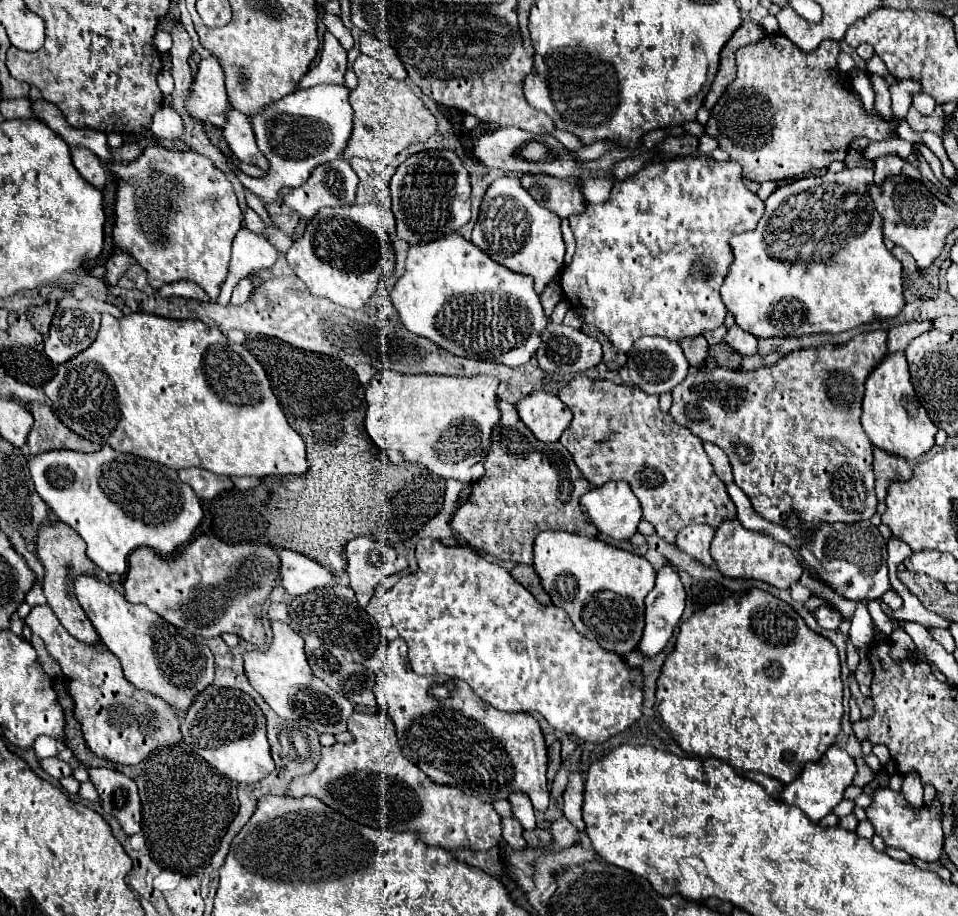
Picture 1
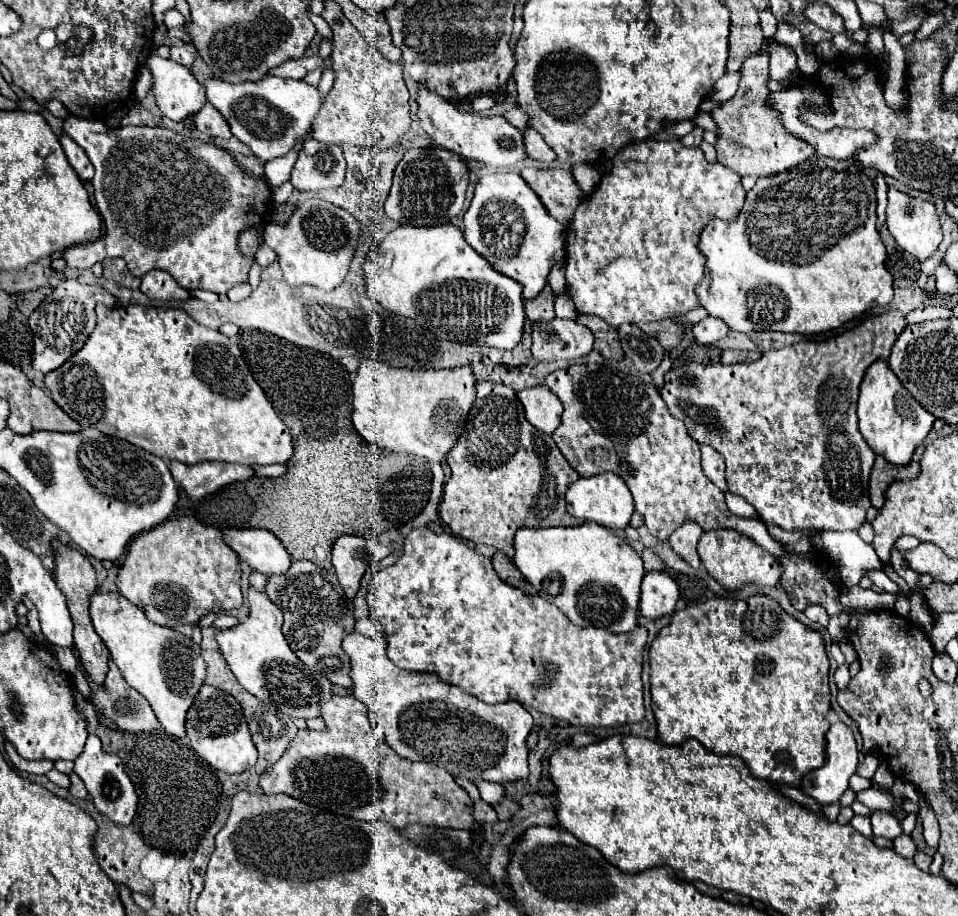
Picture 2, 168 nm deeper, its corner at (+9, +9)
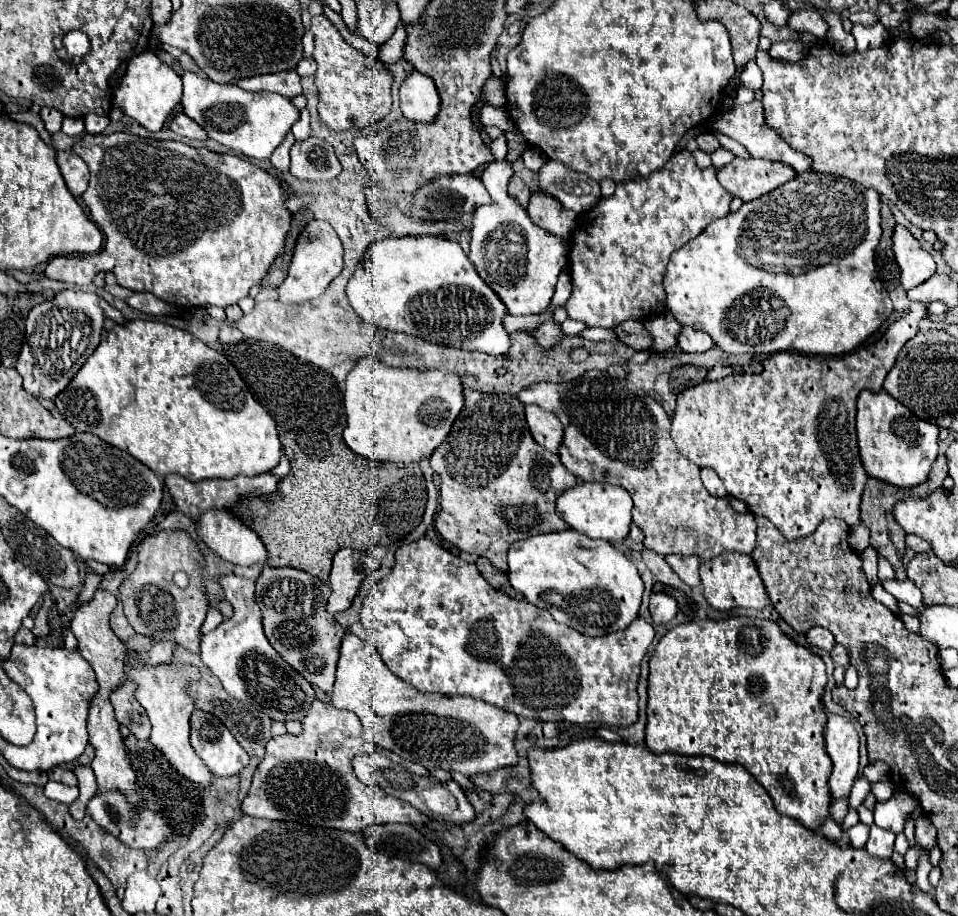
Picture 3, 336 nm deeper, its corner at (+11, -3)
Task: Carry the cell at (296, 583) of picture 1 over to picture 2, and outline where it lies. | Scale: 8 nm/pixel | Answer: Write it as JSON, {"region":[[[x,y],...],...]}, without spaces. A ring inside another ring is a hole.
{"region":[[[225,527],[223,537],[225,543],[233,547],[233,551],[237,551],[241,561],[249,563],[251,569],[265,575],[285,573],[285,569],[289,569],[289,565],[293,563],[281,541],[265,529]]]}

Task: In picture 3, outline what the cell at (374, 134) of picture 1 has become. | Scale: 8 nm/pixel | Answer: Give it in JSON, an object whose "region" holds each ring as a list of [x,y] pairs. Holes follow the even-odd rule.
{"region":[[[324,14],[311,19],[311,31],[315,33],[315,61],[317,61],[317,89],[319,89],[319,119],[331,131],[343,133],[353,129],[365,129],[375,121],[381,121],[391,111],[391,85],[395,75],[385,63],[369,59],[359,49],[351,47],[339,33],[339,29]]]}

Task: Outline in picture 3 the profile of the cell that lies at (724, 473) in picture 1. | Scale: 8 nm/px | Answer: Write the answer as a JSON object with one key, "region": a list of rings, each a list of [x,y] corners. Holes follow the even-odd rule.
{"region":[[[701,469],[701,481],[705,485],[705,489],[715,495],[715,497],[727,497],[727,491],[721,483],[721,479],[717,477],[717,473],[713,469]]]}

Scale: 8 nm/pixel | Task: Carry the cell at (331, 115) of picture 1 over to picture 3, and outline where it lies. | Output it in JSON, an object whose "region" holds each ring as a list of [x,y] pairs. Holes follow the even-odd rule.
{"region":[[[183,73],[182,81],[181,104],[185,115],[197,121],[211,139],[225,141],[233,151],[247,157],[269,159],[301,115],[291,99],[275,93],[251,93],[237,85],[219,85],[209,77],[199,77],[195,73]]]}

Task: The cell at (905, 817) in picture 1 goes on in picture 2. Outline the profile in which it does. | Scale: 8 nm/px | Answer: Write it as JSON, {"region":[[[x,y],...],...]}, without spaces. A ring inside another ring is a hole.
{"region":[[[873,811],[871,815],[871,823],[873,823],[873,835],[875,837],[887,837],[887,839],[895,839],[901,835],[901,823],[897,817],[885,813],[885,811]]]}

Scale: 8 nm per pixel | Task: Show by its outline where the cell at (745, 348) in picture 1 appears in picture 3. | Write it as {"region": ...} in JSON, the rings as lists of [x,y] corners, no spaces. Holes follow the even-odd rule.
{"region":[[[683,327],[681,335],[679,335],[679,347],[681,347],[685,353],[707,351],[707,349],[711,349],[713,345],[715,345],[713,339],[711,339],[705,331],[699,331],[699,329],[693,329],[693,327]]]}

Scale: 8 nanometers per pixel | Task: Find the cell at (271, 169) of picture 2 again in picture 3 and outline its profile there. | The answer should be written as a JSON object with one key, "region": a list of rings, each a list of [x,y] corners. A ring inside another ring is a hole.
{"region":[[[303,109],[301,111],[300,118],[291,127],[296,141],[303,141],[311,135],[311,115],[309,115],[309,109]]]}

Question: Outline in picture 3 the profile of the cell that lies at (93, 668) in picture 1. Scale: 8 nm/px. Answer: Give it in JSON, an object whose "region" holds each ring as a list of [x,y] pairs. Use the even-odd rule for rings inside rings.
{"region":[[[125,681],[115,691],[111,691],[111,703],[115,707],[115,717],[119,725],[129,727],[129,731],[137,739],[149,739],[151,723],[141,703],[133,697],[133,691],[135,691],[135,685],[131,681]]]}

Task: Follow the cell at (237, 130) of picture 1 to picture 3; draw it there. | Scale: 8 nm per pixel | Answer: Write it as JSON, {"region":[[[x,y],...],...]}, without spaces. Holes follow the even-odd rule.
{"region":[[[179,113],[177,117],[173,117],[171,121],[171,131],[175,131],[181,137],[187,139],[199,139],[199,141],[207,141],[207,133],[203,131],[203,127],[199,127],[191,117],[187,117],[185,113]]]}

